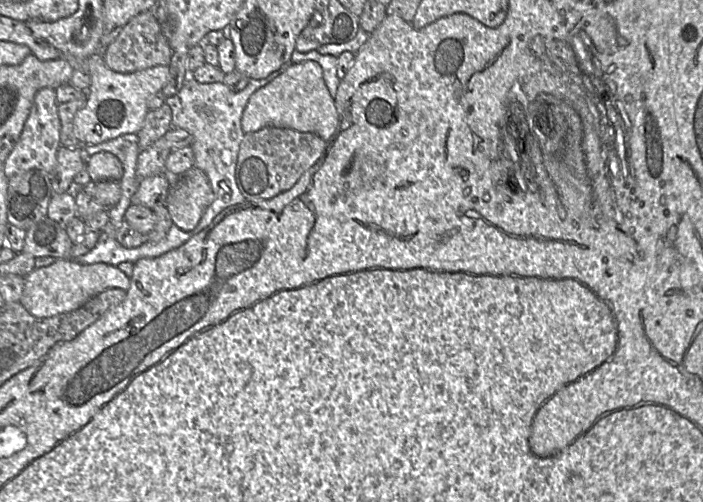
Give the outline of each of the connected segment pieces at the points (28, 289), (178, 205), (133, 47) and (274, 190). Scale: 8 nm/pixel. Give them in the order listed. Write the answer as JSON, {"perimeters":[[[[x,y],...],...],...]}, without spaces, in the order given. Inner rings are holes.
{"perimeters":[[[[57,259],[53,264],[35,268],[25,277],[20,303],[34,317],[46,318],[74,311],[90,298],[111,288],[127,291],[130,278],[117,266],[106,263],[82,264],[74,259]]],[[[192,167],[172,183],[165,200],[173,224],[184,231],[192,230],[213,200],[207,175]]],[[[152,10],[144,11],[131,18],[114,41],[106,48],[103,61],[106,66],[118,73],[131,73],[154,66],[168,66],[172,56],[168,39]]],[[[264,127],[245,134],[235,168],[235,179],[245,200],[271,199],[292,188],[322,156],[327,142],[311,132],[289,128]]]]}

